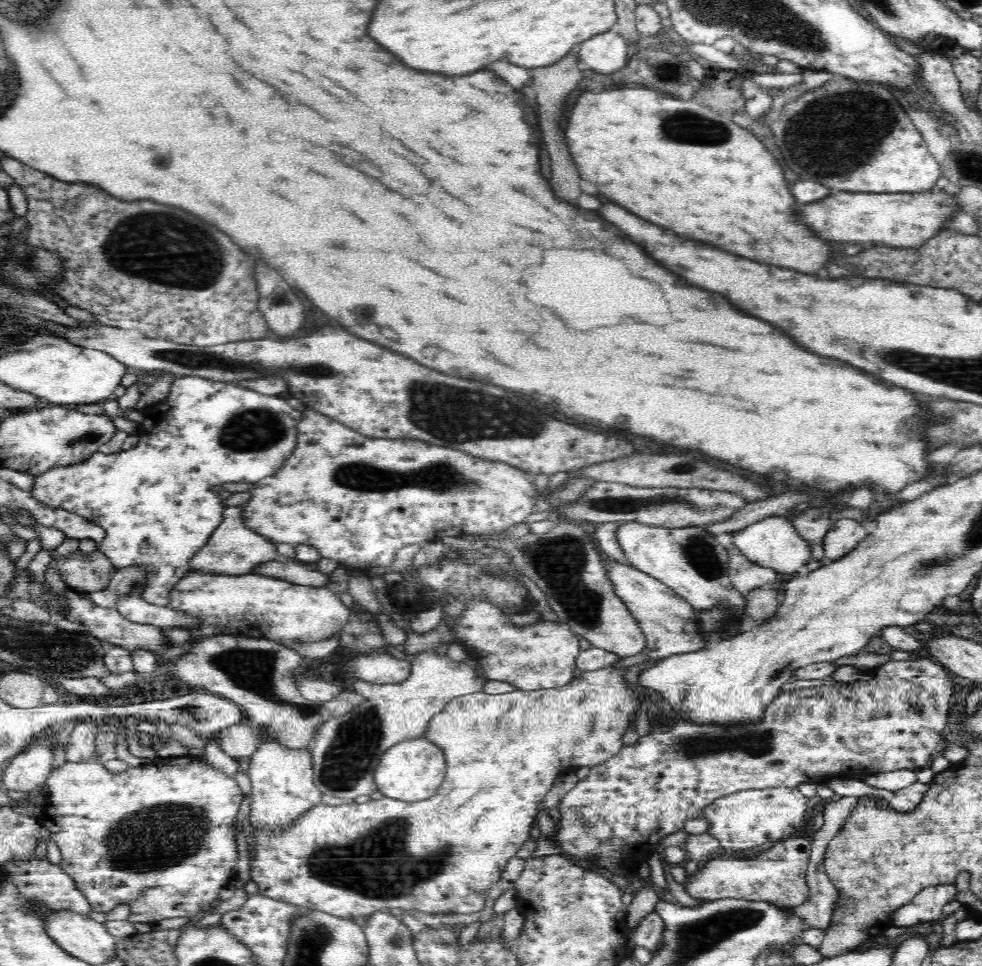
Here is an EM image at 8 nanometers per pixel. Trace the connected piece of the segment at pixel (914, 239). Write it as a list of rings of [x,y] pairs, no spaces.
[[[948,191],[913,193],[858,194],[836,192],[820,202],[800,206],[800,218],[826,240],[852,242],[853,248],[883,243],[896,248],[918,248],[942,230],[942,226],[958,212],[956,199]]]

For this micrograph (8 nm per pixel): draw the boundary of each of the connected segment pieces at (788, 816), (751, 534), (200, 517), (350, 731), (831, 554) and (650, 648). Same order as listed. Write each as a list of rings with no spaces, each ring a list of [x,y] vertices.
[[[766,788],[764,790],[742,790],[722,796],[700,811],[698,818],[708,822],[707,833],[720,843],[719,849],[730,854],[736,850],[752,850],[760,846],[774,846],[782,840],[798,835],[806,822],[806,815],[813,809],[815,801],[802,795],[797,788]]]
[[[770,516],[730,534],[730,537],[742,555],[757,566],[767,567],[778,573],[802,574],[806,564],[812,560],[812,547],[810,541],[806,541],[795,530],[790,518]]]
[[[184,376],[174,379],[164,400],[139,411],[144,421],[136,434],[134,447],[109,455],[98,451],[81,463],[34,475],[30,491],[46,506],[63,508],[102,527],[106,536],[97,543],[98,550],[117,570],[145,566],[149,576],[141,598],[149,604],[166,607],[171,590],[190,572],[194,554],[200,552],[222,522],[226,506],[218,495],[220,485],[224,482],[255,483],[276,474],[296,448],[302,407],[279,395],[260,394],[238,384]]]
[[[434,650],[416,653],[414,660],[410,662],[410,676],[398,684],[374,684],[360,680],[352,682],[353,692],[364,696],[367,700],[345,715],[322,723],[309,744],[308,749],[312,755],[313,781],[316,788],[322,794],[342,798],[346,802],[352,802],[358,796],[372,795],[377,790],[373,774],[382,754],[388,748],[408,739],[422,737],[433,716],[446,707],[452,699],[481,692],[484,684],[486,684],[486,680],[478,675],[478,670],[474,670],[463,661],[437,655]]]
[[[837,520],[823,538],[824,557],[826,562],[836,561],[847,556],[868,536],[864,526],[856,520]]]
[[[607,557],[604,559],[604,565],[615,594],[630,609],[632,617],[646,636],[645,650],[632,656],[619,658],[611,665],[614,669],[627,669],[646,659],[663,659],[708,648],[710,644],[704,639],[697,624],[697,612],[682,596],[634,566],[620,564]]]

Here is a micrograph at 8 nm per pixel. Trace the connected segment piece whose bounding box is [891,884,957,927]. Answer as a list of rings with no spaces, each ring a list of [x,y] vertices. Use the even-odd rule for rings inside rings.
[[[940,884],[923,888],[908,904],[891,915],[892,924],[910,927],[926,921],[940,921],[943,908],[955,900],[956,885]]]

